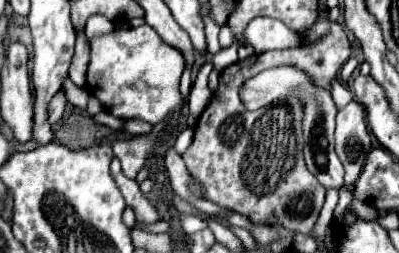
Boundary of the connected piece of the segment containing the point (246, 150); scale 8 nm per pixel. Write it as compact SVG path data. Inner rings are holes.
M329 20L329 34L319 40L307 40L311 28L299 32L301 42L293 48L271 50L239 60L225 68L219 76L219 90L213 94L209 106L197 120L193 144L183 154L191 176L201 184L203 198L237 214L247 216L255 224L279 220L285 228L301 234L313 232L321 206L325 202L325 188L305 168L301 156L303 148L303 104L299 100L285 100L255 112L247 110L239 98L239 86L257 72L275 66L295 66L309 72L313 82L325 82L331 90L341 66L351 56L351 42L339 22ZM295 202L295 210L291 210Z

